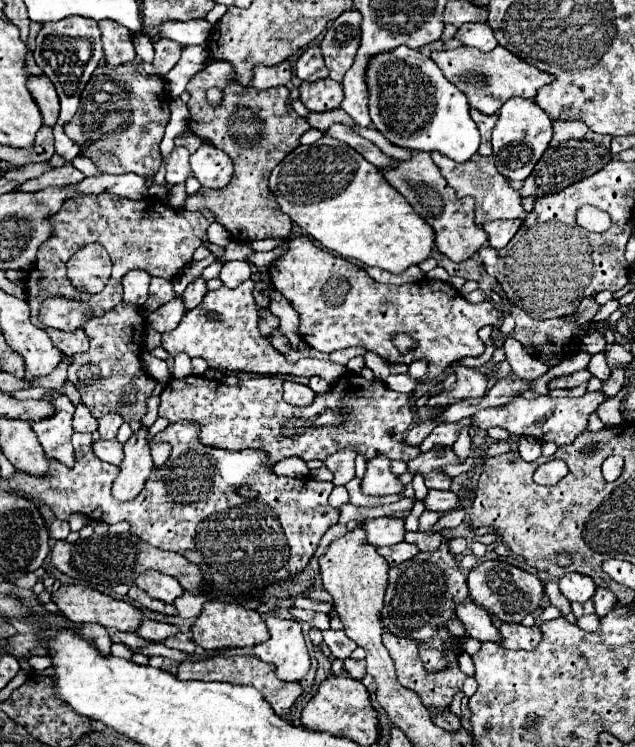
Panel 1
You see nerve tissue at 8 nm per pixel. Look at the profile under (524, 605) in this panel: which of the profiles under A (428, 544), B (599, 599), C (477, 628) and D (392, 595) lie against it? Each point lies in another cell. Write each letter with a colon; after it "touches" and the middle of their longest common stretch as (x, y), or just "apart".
A: apart
B: apart
C: touches (478, 604)
D: touches (467, 584)

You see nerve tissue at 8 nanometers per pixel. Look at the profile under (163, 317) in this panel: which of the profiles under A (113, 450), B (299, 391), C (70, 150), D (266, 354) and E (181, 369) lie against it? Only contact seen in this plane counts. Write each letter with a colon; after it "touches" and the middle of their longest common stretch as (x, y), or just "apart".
A: apart
B: apart
C: apart
D: touches (176, 325)
E: apart

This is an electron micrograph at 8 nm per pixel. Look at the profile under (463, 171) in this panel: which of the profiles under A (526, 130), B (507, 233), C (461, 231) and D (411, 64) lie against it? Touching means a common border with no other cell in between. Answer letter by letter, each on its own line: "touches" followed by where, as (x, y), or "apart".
A: touches (497, 168)
B: touches (501, 219)
C: touches (455, 190)
D: touches (451, 158)

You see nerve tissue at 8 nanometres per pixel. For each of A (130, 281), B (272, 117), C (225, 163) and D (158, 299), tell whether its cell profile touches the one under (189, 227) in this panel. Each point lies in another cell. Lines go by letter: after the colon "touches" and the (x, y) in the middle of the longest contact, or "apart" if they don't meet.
A: touches (134, 269)
B: touches (201, 210)
C: apart
D: touches (162, 277)

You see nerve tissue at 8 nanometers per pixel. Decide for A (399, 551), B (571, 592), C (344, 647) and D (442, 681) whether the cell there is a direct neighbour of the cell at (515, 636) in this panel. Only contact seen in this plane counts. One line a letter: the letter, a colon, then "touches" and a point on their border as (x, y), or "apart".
A: apart
B: apart
C: apart
D: apart

